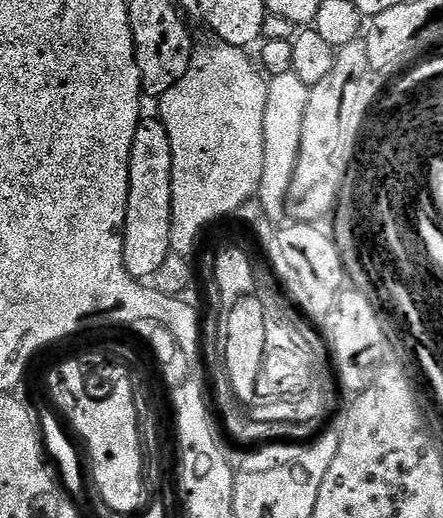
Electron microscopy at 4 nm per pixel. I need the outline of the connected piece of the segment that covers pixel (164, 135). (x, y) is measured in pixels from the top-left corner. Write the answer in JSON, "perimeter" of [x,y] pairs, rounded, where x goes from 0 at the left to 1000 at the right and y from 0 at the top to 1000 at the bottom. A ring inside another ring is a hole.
{"perimeter":[[[357,228],[316,230],[309,259],[300,259],[300,290],[291,297],[291,390],[287,419],[278,438],[278,496],[282,521],[305,539],[330,542],[348,535],[386,485],[386,338],[391,336],[391,297],[381,282],[381,259]]]}

